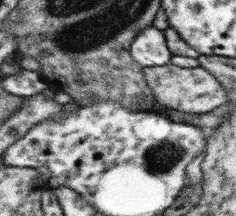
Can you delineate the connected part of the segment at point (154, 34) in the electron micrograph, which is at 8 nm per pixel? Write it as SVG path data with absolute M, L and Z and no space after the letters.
M153 26L143 30L131 44L131 57L140 67L163 67L173 56L167 49L164 32Z

